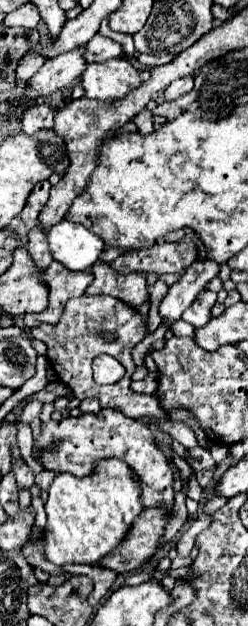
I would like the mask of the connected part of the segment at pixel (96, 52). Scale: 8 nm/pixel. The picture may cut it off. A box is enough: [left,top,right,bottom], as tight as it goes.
[84,34,124,62]

